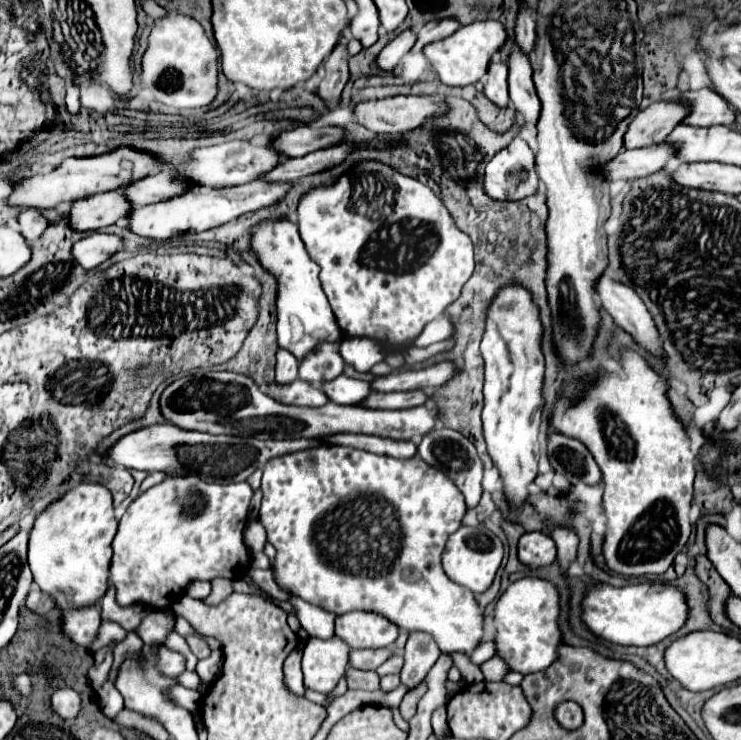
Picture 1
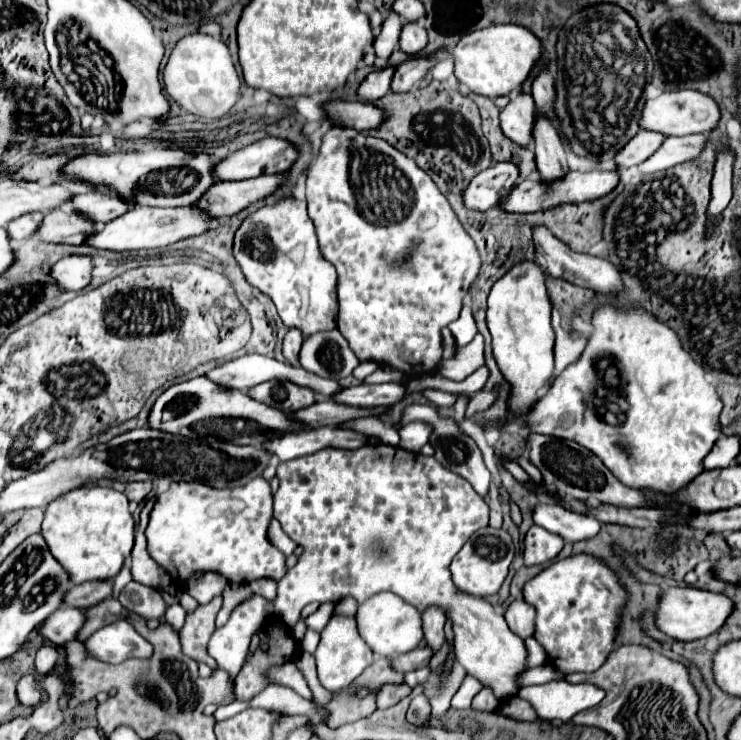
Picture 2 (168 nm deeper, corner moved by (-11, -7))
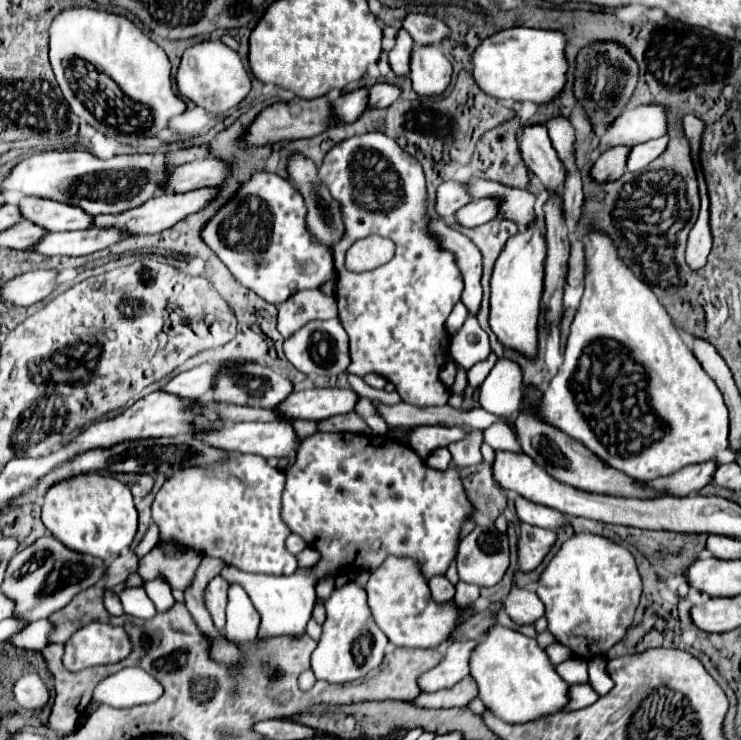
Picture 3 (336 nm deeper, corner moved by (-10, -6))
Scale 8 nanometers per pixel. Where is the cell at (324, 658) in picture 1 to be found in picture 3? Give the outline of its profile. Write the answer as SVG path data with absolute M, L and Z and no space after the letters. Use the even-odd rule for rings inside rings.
M347 583L331 593L325 609L327 619L323 623L323 635L317 649L311 653L311 669L315 677L327 683L347 683L361 679L371 669L379 667L385 655L387 637L371 619L365 589L357 587L355 583Z

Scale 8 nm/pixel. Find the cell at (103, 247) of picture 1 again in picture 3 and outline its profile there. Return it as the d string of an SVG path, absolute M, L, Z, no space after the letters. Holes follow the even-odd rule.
M35 269L11 279L11 283L5 283L1 287L1 297L11 305L27 307L49 297L55 289L57 289L57 271Z

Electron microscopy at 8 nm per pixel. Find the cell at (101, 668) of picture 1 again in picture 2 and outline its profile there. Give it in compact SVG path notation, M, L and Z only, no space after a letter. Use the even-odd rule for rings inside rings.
M126 562L118 575L113 579L114 586L111 596L113 598L118 598L120 590L122 590L122 588L124 588L124 586L126 586L126 584L128 584L130 581L132 581L132 576L129 568L129 563Z

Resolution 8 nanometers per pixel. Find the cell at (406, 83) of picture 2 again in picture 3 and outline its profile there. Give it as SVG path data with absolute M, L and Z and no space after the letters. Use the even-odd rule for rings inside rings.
M375 83L369 89L369 105L373 107L389 107L399 97L401 97L401 89L393 83Z

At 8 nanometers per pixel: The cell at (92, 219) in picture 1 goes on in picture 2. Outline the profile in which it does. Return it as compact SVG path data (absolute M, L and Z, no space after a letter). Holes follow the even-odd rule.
M54 210L44 216L36 236L52 244L82 244L92 232L92 222L72 210Z

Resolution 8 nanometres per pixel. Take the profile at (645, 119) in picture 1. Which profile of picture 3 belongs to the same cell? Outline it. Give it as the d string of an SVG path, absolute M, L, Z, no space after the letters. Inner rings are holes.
M617 145L617 147L611 147L609 151L605 151L593 165L591 169L591 175L597 179L597 181L615 181L619 179L625 169L627 169L627 159L629 159L629 153L631 153L631 147L625 147L625 145Z

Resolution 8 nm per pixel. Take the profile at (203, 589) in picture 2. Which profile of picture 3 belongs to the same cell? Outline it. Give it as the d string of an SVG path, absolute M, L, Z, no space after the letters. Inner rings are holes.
M159 543L151 553L147 553L139 561L137 573L145 581L151 581L161 573L173 589L187 591L195 579L195 571L201 559L203 557L195 549Z

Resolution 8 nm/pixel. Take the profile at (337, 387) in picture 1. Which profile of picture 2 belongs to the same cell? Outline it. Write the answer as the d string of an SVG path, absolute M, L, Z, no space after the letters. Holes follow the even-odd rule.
M246 354L246 356L240 356L240 358L234 358L234 360L228 360L228 362L222 362L218 364L216 368L208 370L204 376L208 376L208 380L216 382L216 384L224 384L224 388L236 388L240 392L246 392L248 388L256 386L256 384L262 384L266 380L290 380L294 384L300 384L300 386L306 386L306 388L312 388L316 394L320 394L320 400L328 400L330 394L338 392L340 386L336 380L332 378L320 378L312 372L306 372L304 368L300 366L290 366L286 362L278 362L274 358L268 358L268 356L260 356L260 354Z

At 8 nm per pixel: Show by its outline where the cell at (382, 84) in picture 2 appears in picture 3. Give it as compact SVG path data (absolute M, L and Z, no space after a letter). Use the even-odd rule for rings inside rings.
M359 87L333 101L335 115L339 115L341 123L353 123L367 109L367 105L369 105L369 87Z

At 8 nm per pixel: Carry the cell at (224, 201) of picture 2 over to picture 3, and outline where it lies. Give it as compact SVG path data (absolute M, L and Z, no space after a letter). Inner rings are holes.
M201 187L193 189L187 193L163 193L159 199L151 199L151 203L145 203L143 207L137 207L137 211L125 211L123 215L99 215L95 217L93 227L127 227L133 235L143 235L143 233L161 233L165 229L171 229L175 223L183 221L185 217L203 211L209 203L213 203L219 195L219 187Z

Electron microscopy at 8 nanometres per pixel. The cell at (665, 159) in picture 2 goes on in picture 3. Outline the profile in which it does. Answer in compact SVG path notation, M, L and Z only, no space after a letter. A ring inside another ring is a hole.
M659 137L659 139L651 139L649 143L639 143L631 149L631 159L627 161L627 171L631 173L639 173L643 171L651 161L655 161L659 155L665 153L669 143L669 137Z

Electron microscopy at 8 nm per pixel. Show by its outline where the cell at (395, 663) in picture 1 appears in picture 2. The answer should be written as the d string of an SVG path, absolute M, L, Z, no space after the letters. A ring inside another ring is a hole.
M454 660L450 672L442 674L442 678L440 678L440 668L432 670L430 666L426 666L426 668L408 672L406 674L406 684L410 688L422 686L422 694L428 698L432 714L434 716L444 716L446 710L450 708L450 700L456 694L456 690L460 688L464 676L466 676L466 672Z

